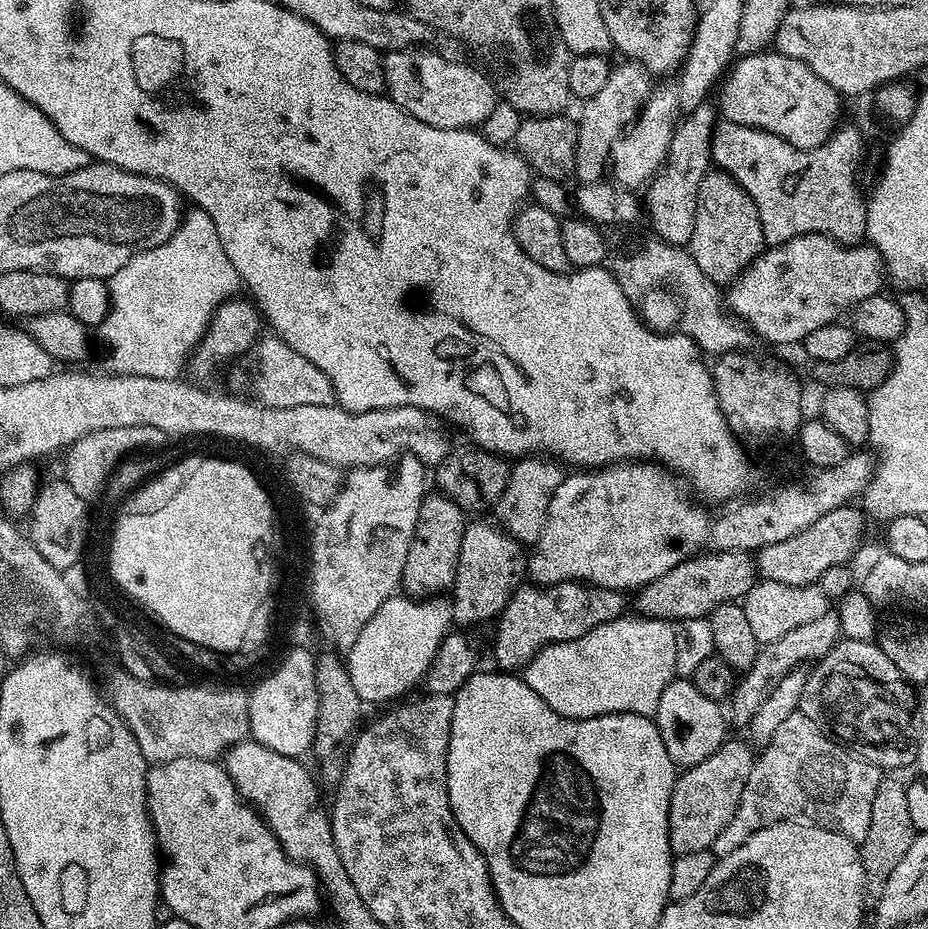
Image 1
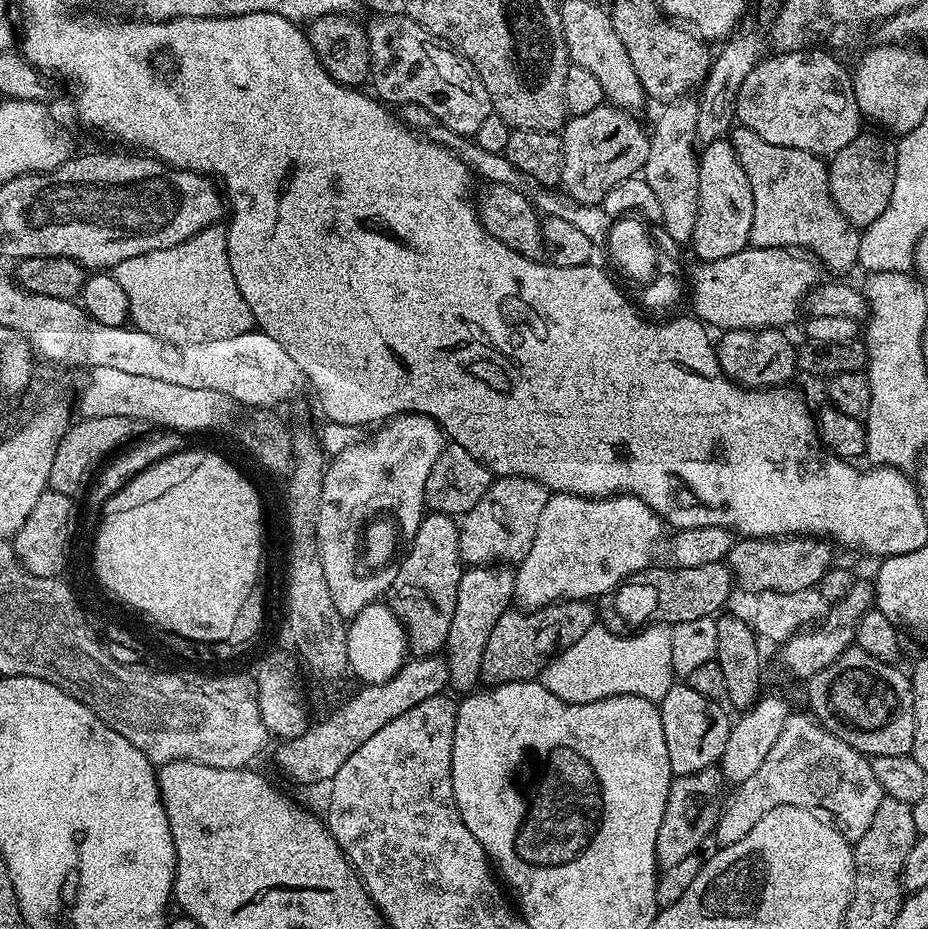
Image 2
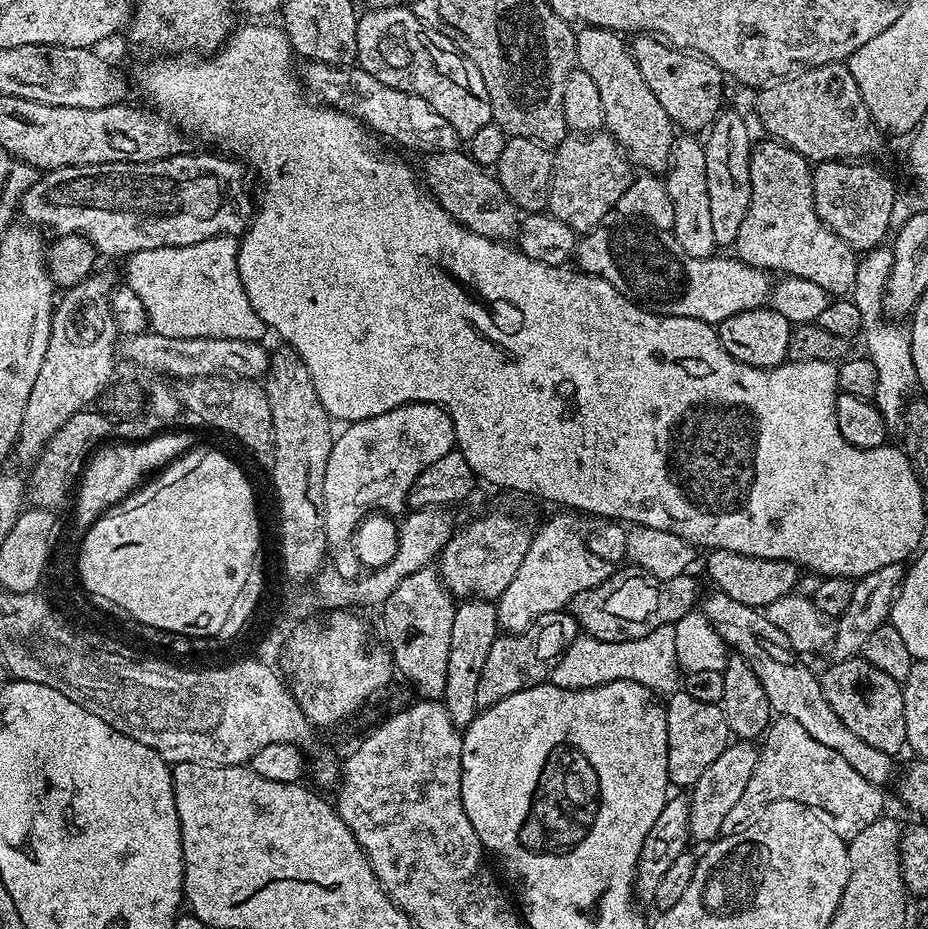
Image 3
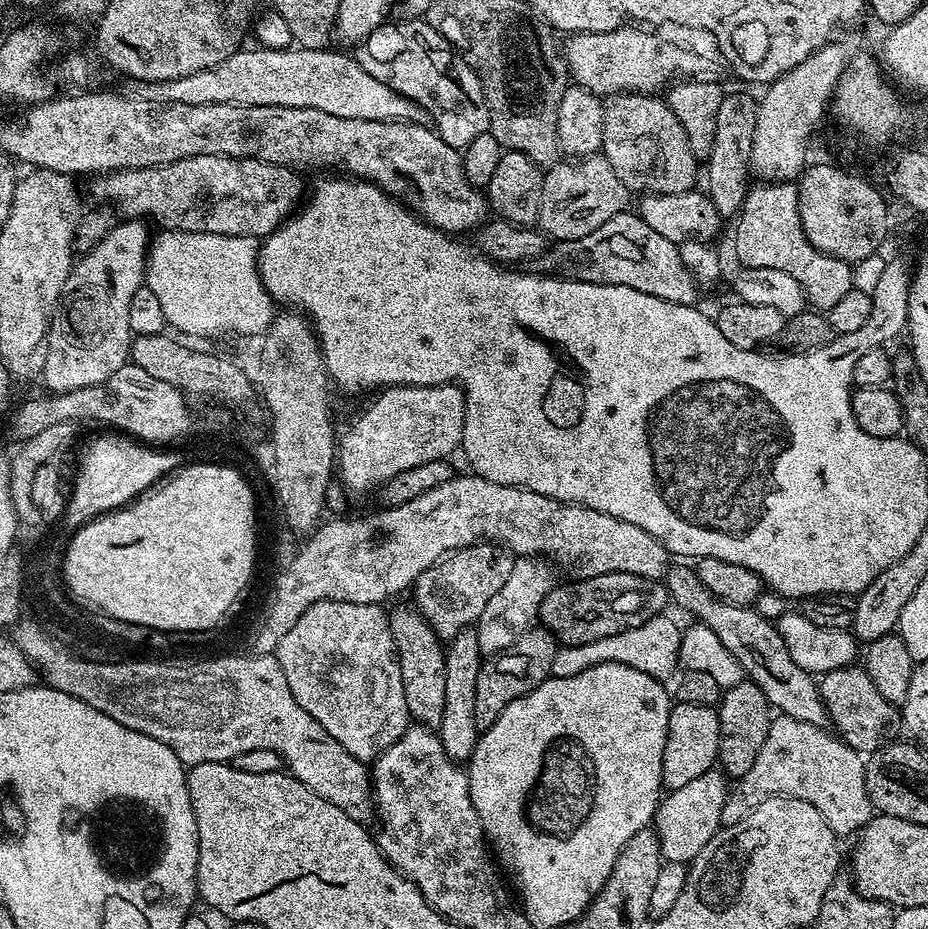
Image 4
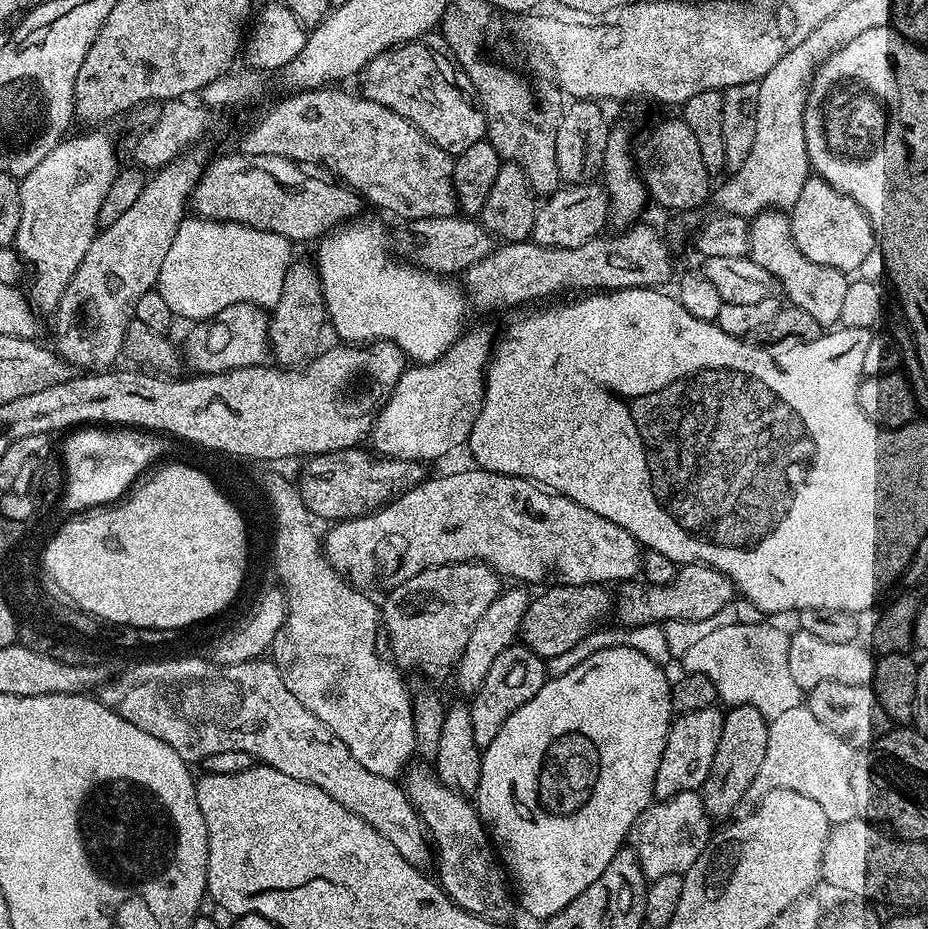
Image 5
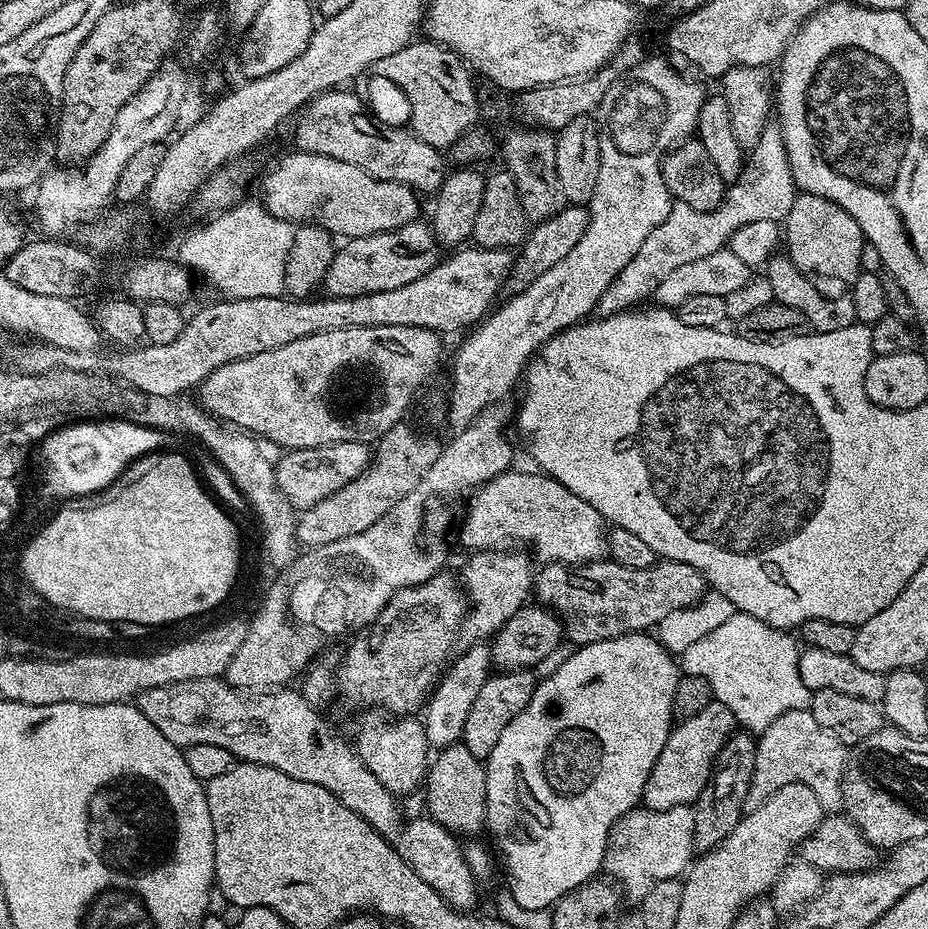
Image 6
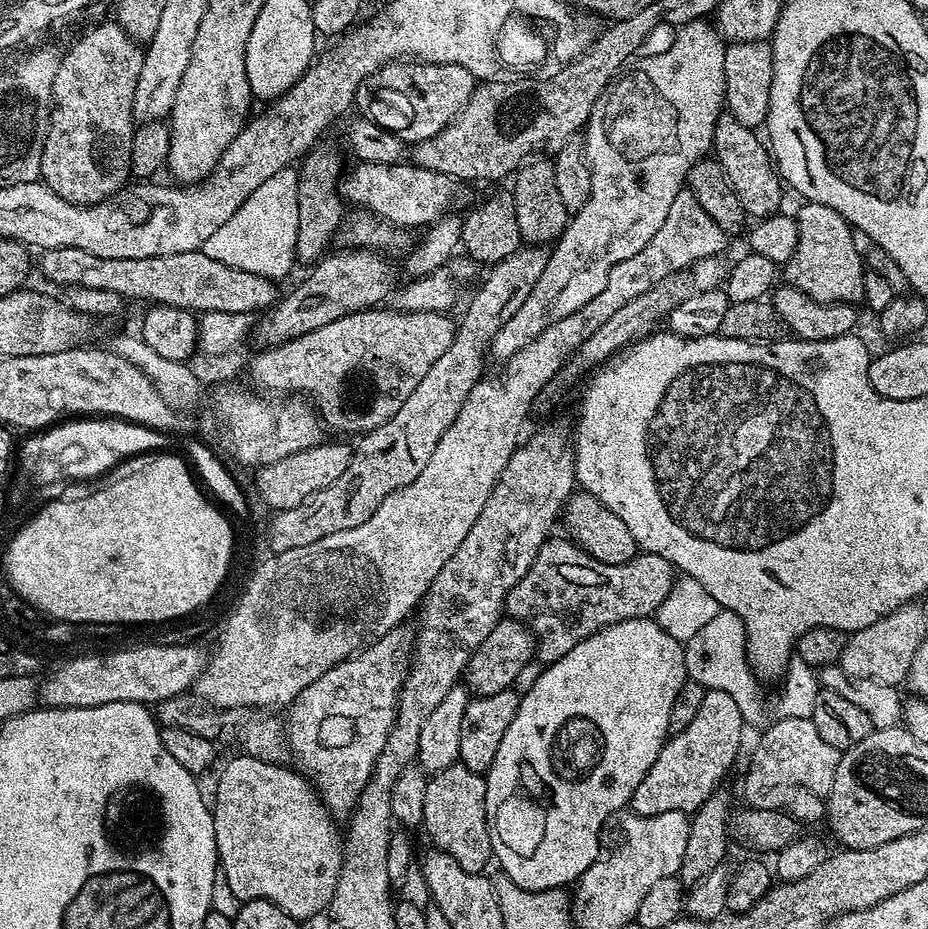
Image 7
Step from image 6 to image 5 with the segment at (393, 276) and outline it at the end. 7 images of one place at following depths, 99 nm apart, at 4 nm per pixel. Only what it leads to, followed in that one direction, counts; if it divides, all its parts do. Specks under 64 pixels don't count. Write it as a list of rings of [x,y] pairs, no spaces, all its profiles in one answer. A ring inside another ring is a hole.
[[[463,214],[414,218],[407,221],[406,228],[412,231],[411,263],[437,274],[461,273],[486,254],[490,254],[494,247],[494,237],[483,223],[479,219],[469,218]]]

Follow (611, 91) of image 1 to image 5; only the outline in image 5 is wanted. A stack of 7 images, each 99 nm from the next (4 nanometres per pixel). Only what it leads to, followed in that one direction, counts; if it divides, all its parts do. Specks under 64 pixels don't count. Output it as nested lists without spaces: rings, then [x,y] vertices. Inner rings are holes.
[[[585,182],[583,184],[564,184],[556,189],[537,207],[531,239],[542,246],[573,248],[590,242],[605,231],[604,223],[610,220],[608,193],[603,183]]]

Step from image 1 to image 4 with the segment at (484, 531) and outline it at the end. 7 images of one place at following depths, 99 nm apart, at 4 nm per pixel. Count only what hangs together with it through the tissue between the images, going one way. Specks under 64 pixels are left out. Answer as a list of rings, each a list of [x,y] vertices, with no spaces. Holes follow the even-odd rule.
[[[474,630],[458,633],[453,640],[447,641],[444,653],[446,666],[446,707],[442,709],[442,722],[438,735],[442,750],[457,762],[471,760],[476,743],[480,741],[481,729],[474,722],[474,690],[478,686],[478,674],[482,657],[478,650],[478,634]]]

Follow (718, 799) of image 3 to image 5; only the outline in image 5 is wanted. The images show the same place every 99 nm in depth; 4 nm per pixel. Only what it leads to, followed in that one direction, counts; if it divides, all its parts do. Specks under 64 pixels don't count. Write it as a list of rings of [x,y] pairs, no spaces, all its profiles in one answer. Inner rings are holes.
[[[699,791],[683,792],[669,800],[656,800],[632,823],[627,843],[636,853],[640,868],[649,881],[666,874],[683,874],[706,850],[710,839],[710,817],[704,808],[704,799]]]

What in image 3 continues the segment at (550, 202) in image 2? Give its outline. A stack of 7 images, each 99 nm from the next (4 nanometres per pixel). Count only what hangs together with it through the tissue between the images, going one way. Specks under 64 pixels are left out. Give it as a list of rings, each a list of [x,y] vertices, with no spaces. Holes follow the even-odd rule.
[[[315,62],[303,66],[302,83],[309,97],[329,108],[337,108],[339,112],[349,112],[377,137],[385,136],[404,148],[423,154],[454,152],[461,147],[462,138],[454,126],[450,126],[450,122],[446,122],[446,118],[442,118],[442,114],[438,114],[438,110],[434,110],[426,98],[418,98],[418,94],[403,92],[394,86],[386,86],[386,82],[378,82],[374,74],[359,66],[339,68]]]

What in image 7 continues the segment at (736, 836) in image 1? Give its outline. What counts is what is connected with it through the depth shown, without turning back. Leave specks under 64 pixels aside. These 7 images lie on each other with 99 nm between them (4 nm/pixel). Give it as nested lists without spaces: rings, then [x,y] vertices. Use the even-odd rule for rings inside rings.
[[[785,716],[770,724],[763,729],[765,732],[752,752],[748,773],[744,776],[743,803],[762,810],[783,809],[792,799],[795,788],[814,790],[814,794],[828,797],[834,786],[834,770],[838,770],[841,749],[830,746],[830,742],[818,734],[818,726],[814,726],[811,718]]]

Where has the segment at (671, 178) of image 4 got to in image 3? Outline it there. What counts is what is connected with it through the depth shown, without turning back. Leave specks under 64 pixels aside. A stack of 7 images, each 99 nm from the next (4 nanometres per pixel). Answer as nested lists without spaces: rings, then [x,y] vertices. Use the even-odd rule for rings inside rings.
[[[581,27],[576,32],[576,62],[579,71],[590,74],[598,94],[602,98],[604,128],[616,139],[624,155],[637,169],[660,174],[667,169],[674,147],[674,125],[666,110],[662,110],[658,98],[646,86],[642,70],[632,57],[625,37],[605,28]]]

